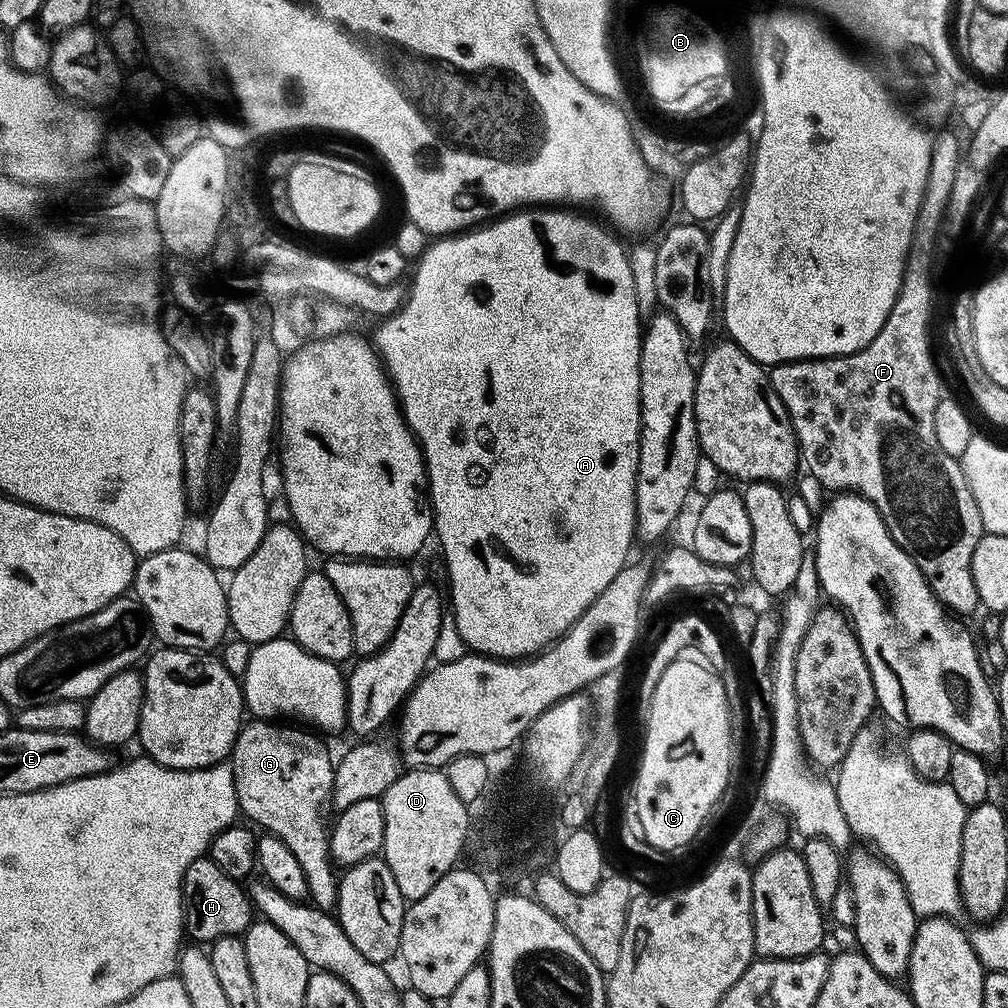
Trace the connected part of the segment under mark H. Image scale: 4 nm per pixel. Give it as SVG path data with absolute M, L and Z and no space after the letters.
M211 857L195 859L190 864L183 882L183 894L187 906L187 932L195 943L210 944L234 938L251 927L252 904L241 887L243 885Z

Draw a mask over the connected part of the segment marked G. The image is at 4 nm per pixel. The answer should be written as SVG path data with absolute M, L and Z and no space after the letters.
M254 718L247 721L230 755L230 775L237 809L272 832L291 850L309 878L316 908L331 911L338 896L338 877L329 858L327 807L332 790L334 756L314 735L290 724Z

